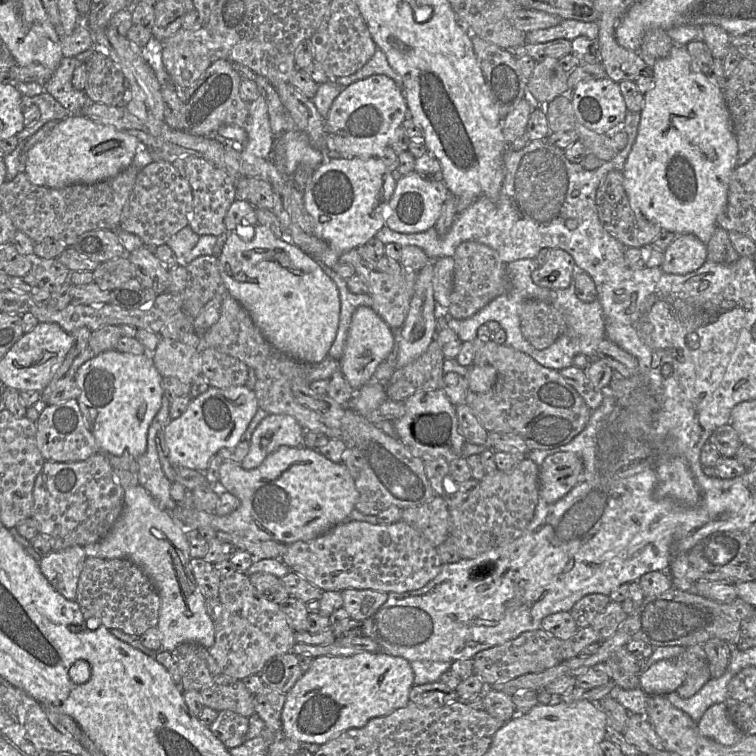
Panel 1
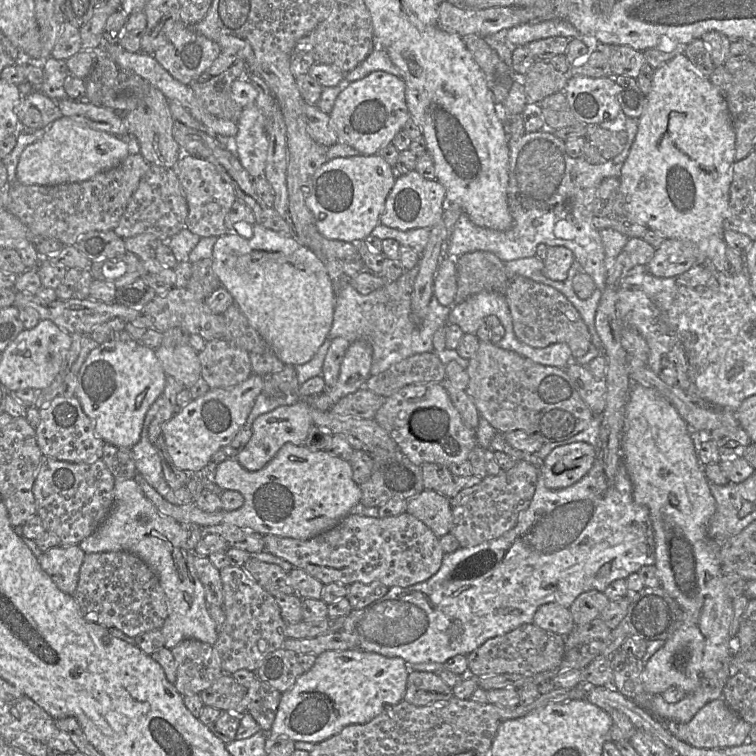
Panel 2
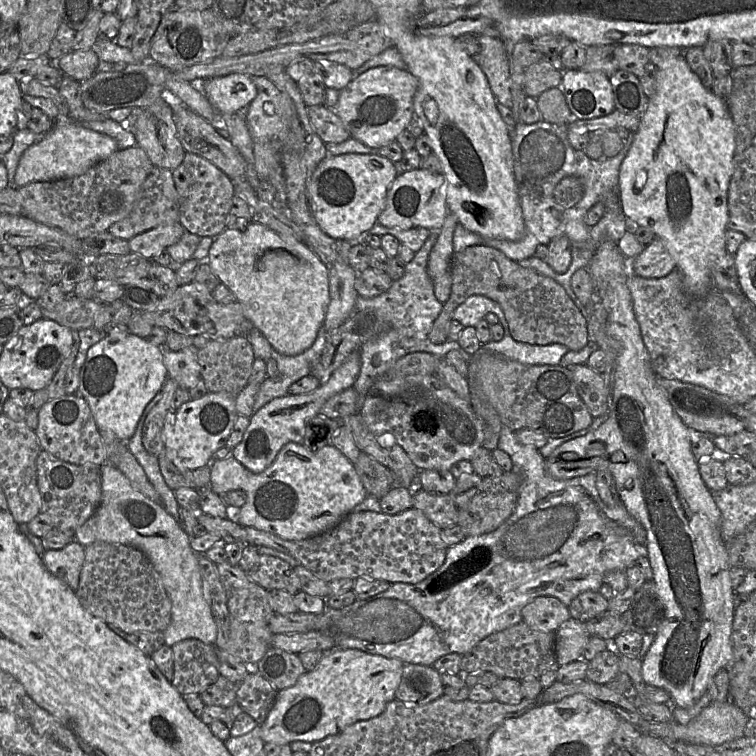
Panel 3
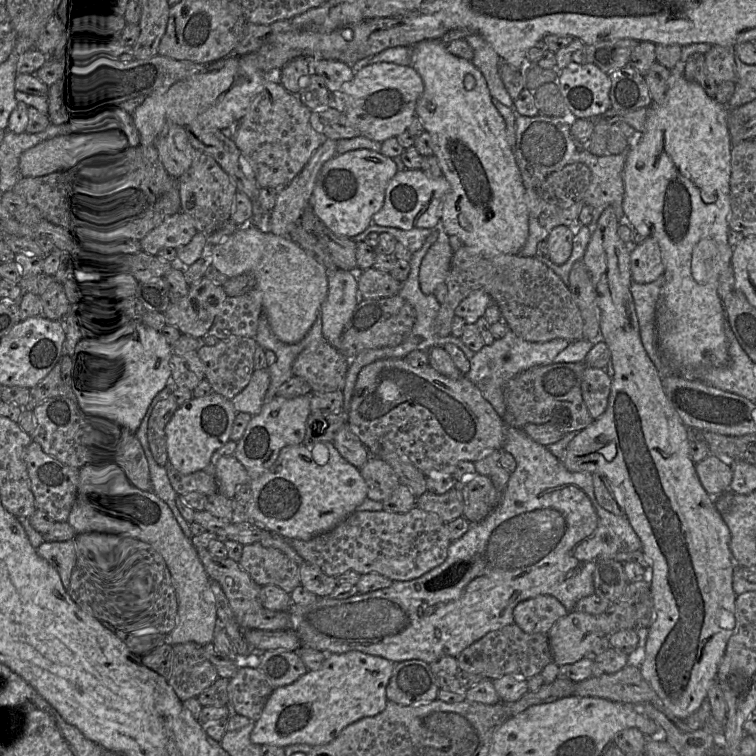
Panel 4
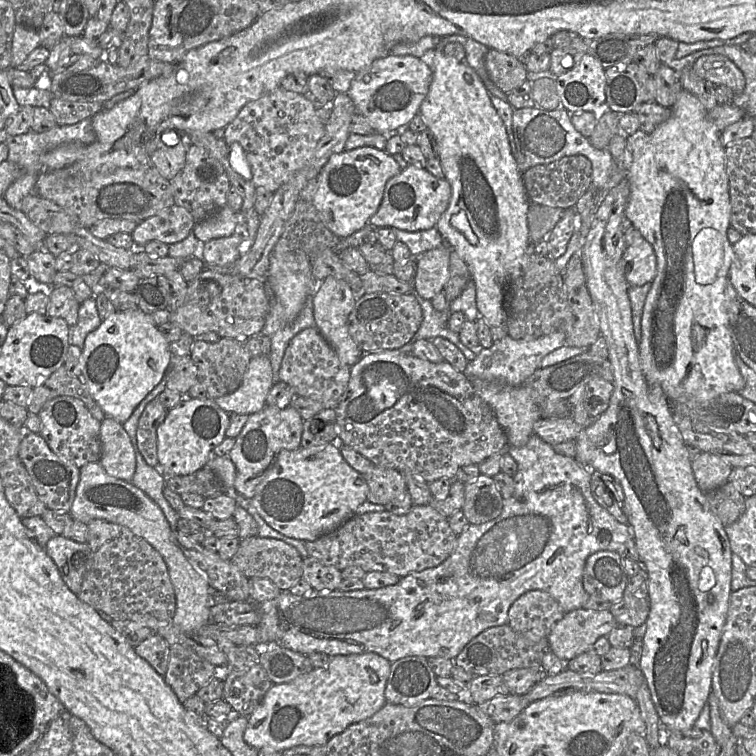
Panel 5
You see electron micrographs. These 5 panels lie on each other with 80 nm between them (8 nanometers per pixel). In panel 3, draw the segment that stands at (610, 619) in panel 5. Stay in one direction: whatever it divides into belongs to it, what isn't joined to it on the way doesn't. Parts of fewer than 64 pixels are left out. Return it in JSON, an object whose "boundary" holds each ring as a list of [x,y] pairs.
{"boundary":[[[569,618],[555,631],[556,666],[562,666],[581,659],[591,637],[585,622]]]}

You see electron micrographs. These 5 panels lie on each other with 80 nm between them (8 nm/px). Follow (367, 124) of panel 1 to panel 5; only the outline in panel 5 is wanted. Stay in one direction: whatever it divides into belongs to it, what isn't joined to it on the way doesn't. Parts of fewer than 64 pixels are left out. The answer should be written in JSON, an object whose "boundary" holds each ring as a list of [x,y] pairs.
{"boundary":[[[388,55],[377,59],[356,73],[350,89],[346,92],[356,109],[356,113],[365,117],[376,133],[391,135],[407,128],[408,123],[419,113],[421,103],[426,98],[432,81],[432,70],[421,58],[405,55]]]}

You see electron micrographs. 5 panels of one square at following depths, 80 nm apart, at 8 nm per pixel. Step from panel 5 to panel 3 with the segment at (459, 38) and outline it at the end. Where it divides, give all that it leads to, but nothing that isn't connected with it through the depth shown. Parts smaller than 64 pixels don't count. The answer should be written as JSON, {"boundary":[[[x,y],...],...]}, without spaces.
{"boundary":[[[477,35],[480,45],[478,65],[484,72],[495,99],[503,106],[512,107],[509,57],[499,37]]]}

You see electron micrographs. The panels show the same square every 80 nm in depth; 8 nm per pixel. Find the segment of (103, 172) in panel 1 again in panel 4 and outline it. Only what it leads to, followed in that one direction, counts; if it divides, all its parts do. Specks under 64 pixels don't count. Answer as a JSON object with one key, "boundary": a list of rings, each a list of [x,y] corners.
{"boundary":[[[88,134],[58,136],[26,150],[20,157],[20,174],[29,178],[70,170],[105,150],[99,139]]]}

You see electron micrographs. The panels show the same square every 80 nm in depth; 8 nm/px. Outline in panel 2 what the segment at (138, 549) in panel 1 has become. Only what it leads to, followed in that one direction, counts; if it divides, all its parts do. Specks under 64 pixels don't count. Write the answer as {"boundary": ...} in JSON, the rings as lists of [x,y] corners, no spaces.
{"boundary":[[[115,479],[111,511],[102,524],[78,545],[87,554],[133,553],[154,571],[167,598],[168,615],[161,627],[166,648],[171,650],[188,638],[212,646],[215,644],[218,632],[208,612],[205,591],[194,567],[194,551],[188,547],[181,525],[174,518],[161,514],[134,479]]]}

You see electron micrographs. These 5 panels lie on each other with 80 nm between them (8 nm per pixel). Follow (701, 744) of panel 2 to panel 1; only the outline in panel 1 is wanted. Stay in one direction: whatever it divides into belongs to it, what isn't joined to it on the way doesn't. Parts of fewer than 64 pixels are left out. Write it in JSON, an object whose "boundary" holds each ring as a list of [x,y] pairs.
{"boundary":[[[725,703],[710,706],[697,722],[699,732],[722,745],[738,743],[745,733],[734,723]]]}

